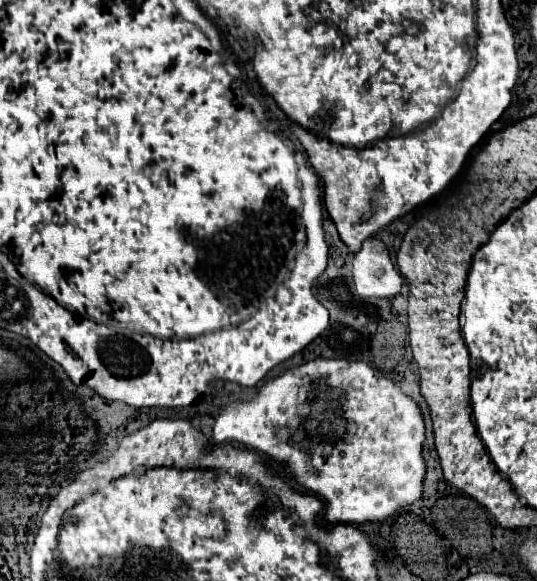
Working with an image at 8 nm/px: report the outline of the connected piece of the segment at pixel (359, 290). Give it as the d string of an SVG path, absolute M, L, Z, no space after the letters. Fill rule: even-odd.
M366 239L352 259L356 295L392 299L402 289L402 275L392 265L386 245L380 239Z

